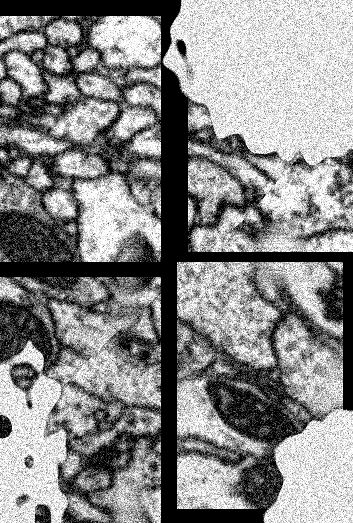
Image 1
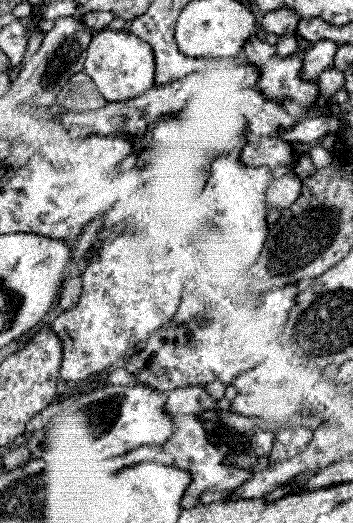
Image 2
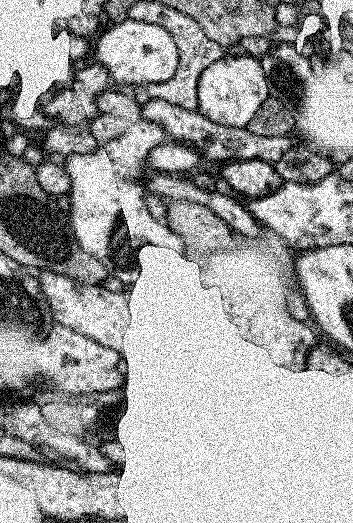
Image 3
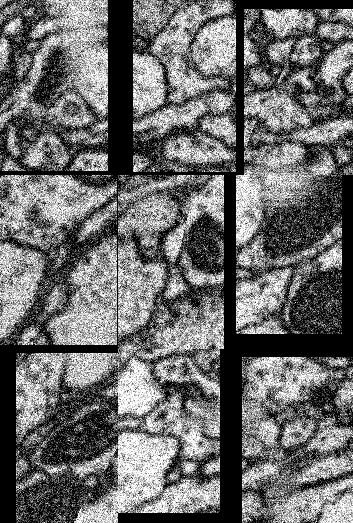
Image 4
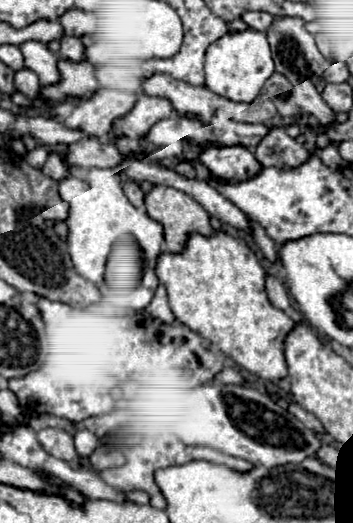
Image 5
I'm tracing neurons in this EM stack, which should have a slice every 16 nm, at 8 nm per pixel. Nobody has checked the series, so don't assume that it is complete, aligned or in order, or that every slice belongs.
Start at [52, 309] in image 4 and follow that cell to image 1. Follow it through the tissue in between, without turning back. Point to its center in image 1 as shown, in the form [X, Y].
[266, 285]

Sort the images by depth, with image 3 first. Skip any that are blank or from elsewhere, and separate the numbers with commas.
3, 2, 5, 1, 4

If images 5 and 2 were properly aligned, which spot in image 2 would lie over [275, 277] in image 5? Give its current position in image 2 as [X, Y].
[72, 278]

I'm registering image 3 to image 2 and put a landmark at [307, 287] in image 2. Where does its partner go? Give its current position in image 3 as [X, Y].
[31, 274]

